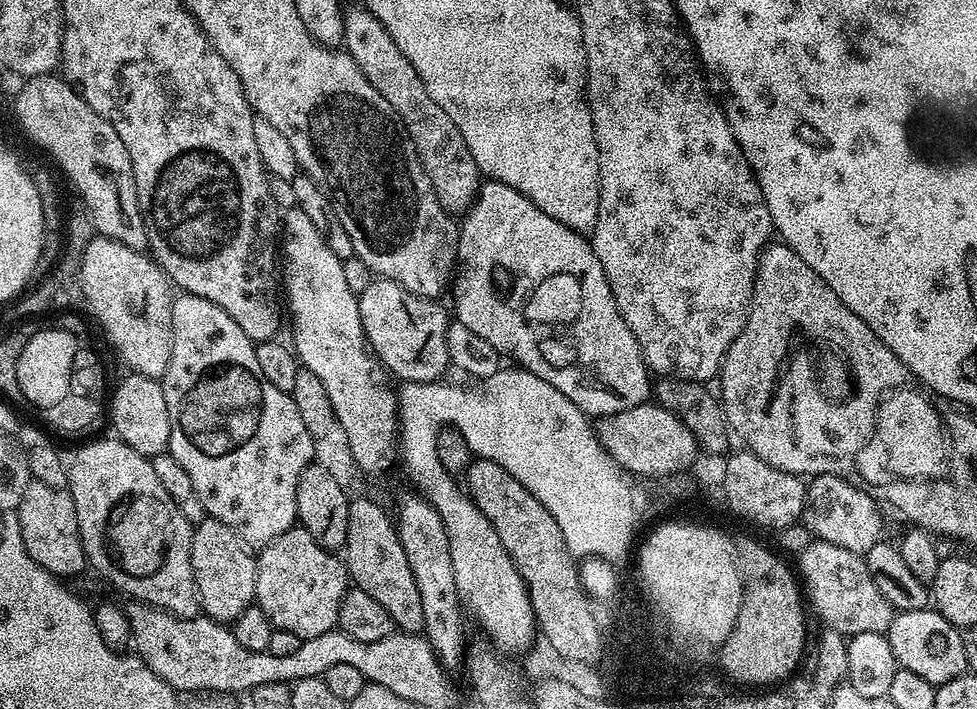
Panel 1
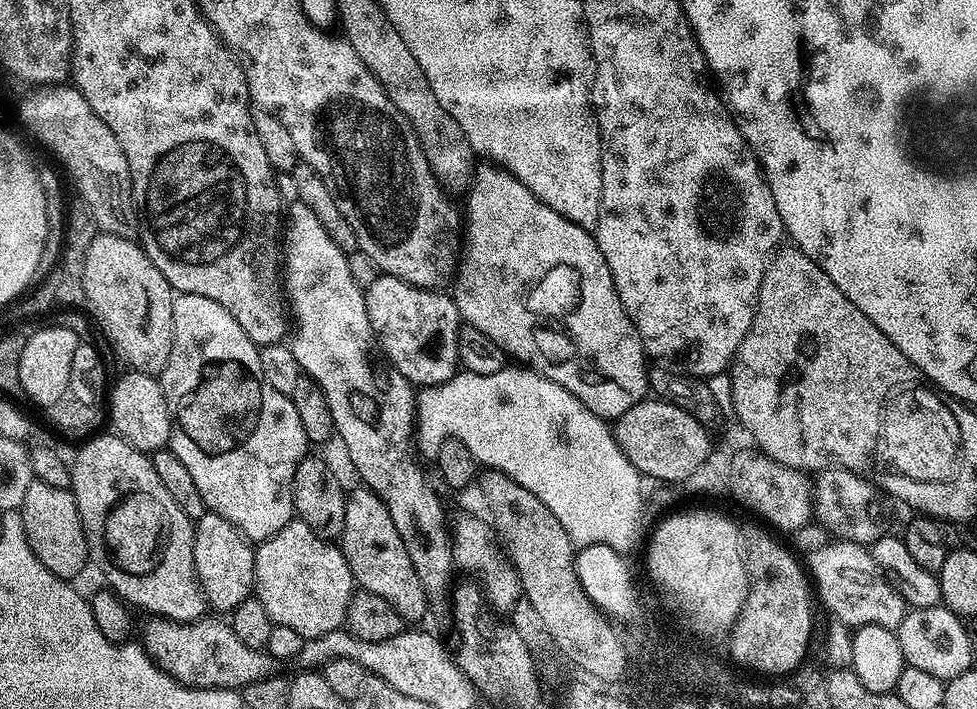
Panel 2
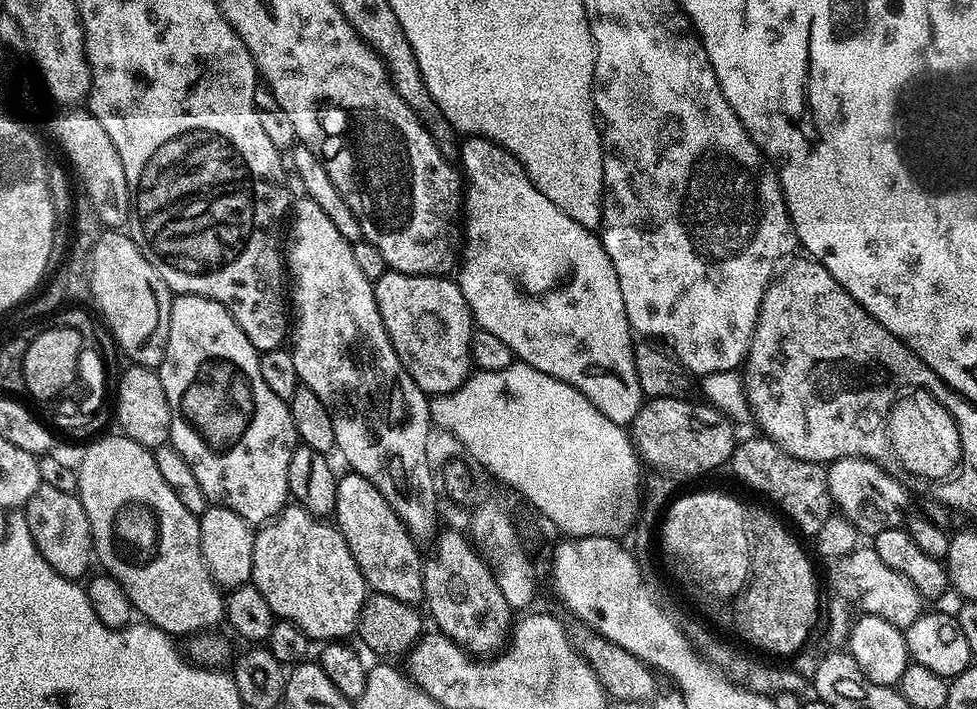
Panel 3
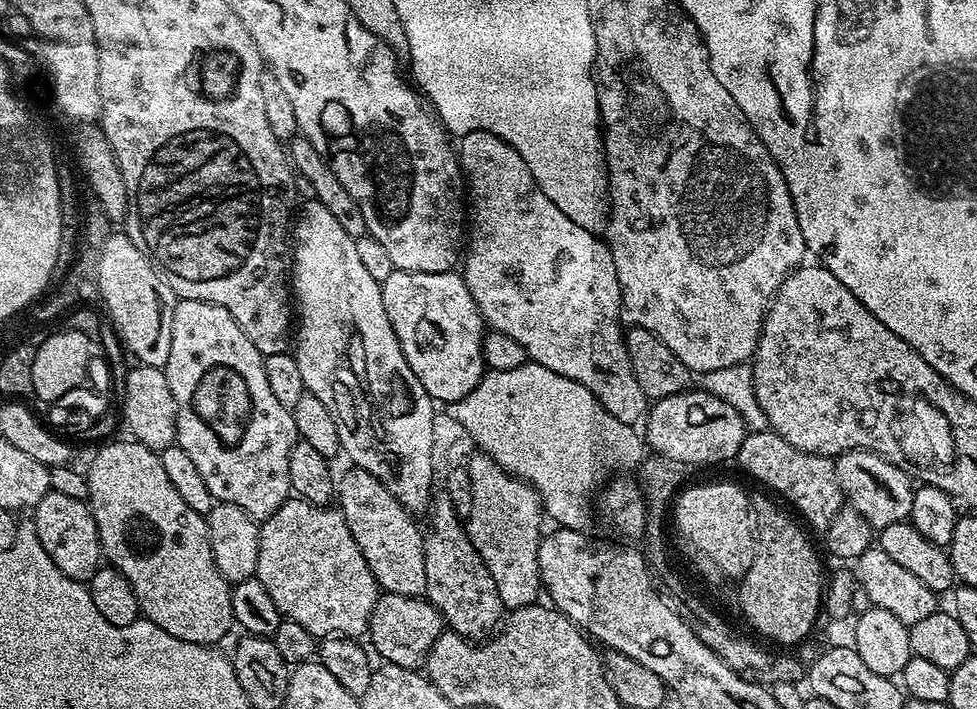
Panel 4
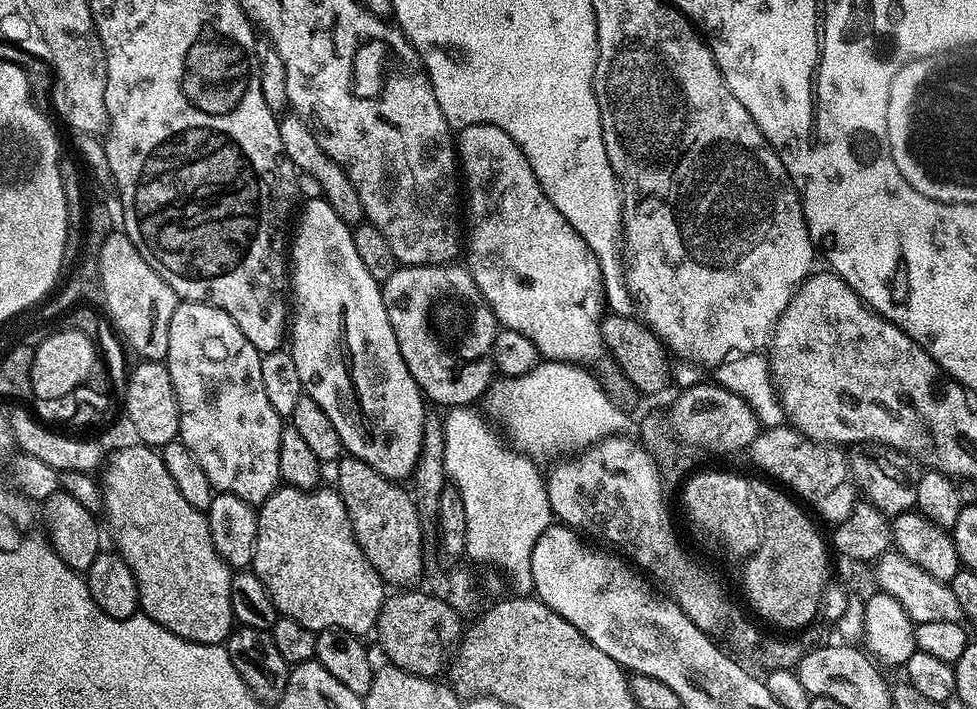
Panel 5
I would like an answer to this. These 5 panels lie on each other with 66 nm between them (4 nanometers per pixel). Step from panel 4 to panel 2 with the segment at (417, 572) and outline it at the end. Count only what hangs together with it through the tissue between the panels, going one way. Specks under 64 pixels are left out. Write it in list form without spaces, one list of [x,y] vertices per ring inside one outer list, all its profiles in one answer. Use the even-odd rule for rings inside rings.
[[[356,486],[353,492],[351,489],[347,493],[346,522],[338,543],[352,571],[353,581],[363,591],[386,598],[386,602],[390,602],[409,625],[419,625],[416,623],[428,612],[430,597],[422,582],[418,582],[414,562],[410,562],[410,554],[406,554],[406,542],[402,542],[398,529],[394,527],[394,518],[390,518],[390,510],[386,510],[378,494],[363,486]]]

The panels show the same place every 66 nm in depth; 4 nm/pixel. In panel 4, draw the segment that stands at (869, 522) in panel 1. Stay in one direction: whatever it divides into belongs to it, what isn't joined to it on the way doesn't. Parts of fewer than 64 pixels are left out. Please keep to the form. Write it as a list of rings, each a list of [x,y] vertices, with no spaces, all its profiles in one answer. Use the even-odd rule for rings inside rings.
[[[865,448],[844,452],[835,457],[835,461],[838,482],[847,507],[862,514],[873,530],[885,528],[894,522],[905,522],[911,517],[914,480],[905,469],[897,468],[885,456],[868,452]]]

